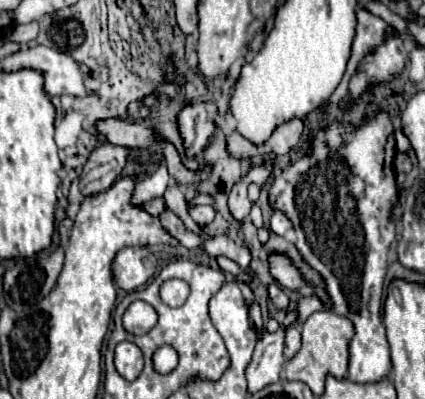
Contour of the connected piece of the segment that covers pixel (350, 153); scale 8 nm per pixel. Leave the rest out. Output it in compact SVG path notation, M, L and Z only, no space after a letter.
M378 113L372 121L360 127L334 123L314 137L312 151L276 177L270 189L270 203L284 211L296 229L296 247L302 257L326 279L328 293L334 301L334 311L354 323L354 337L350 341L348 379L352 383L376 383L390 375L390 349L386 331L380 321L382 287L388 265L388 247L394 241L396 225L390 221L390 209L398 199L398 185L394 173L394 129L386 113Z

